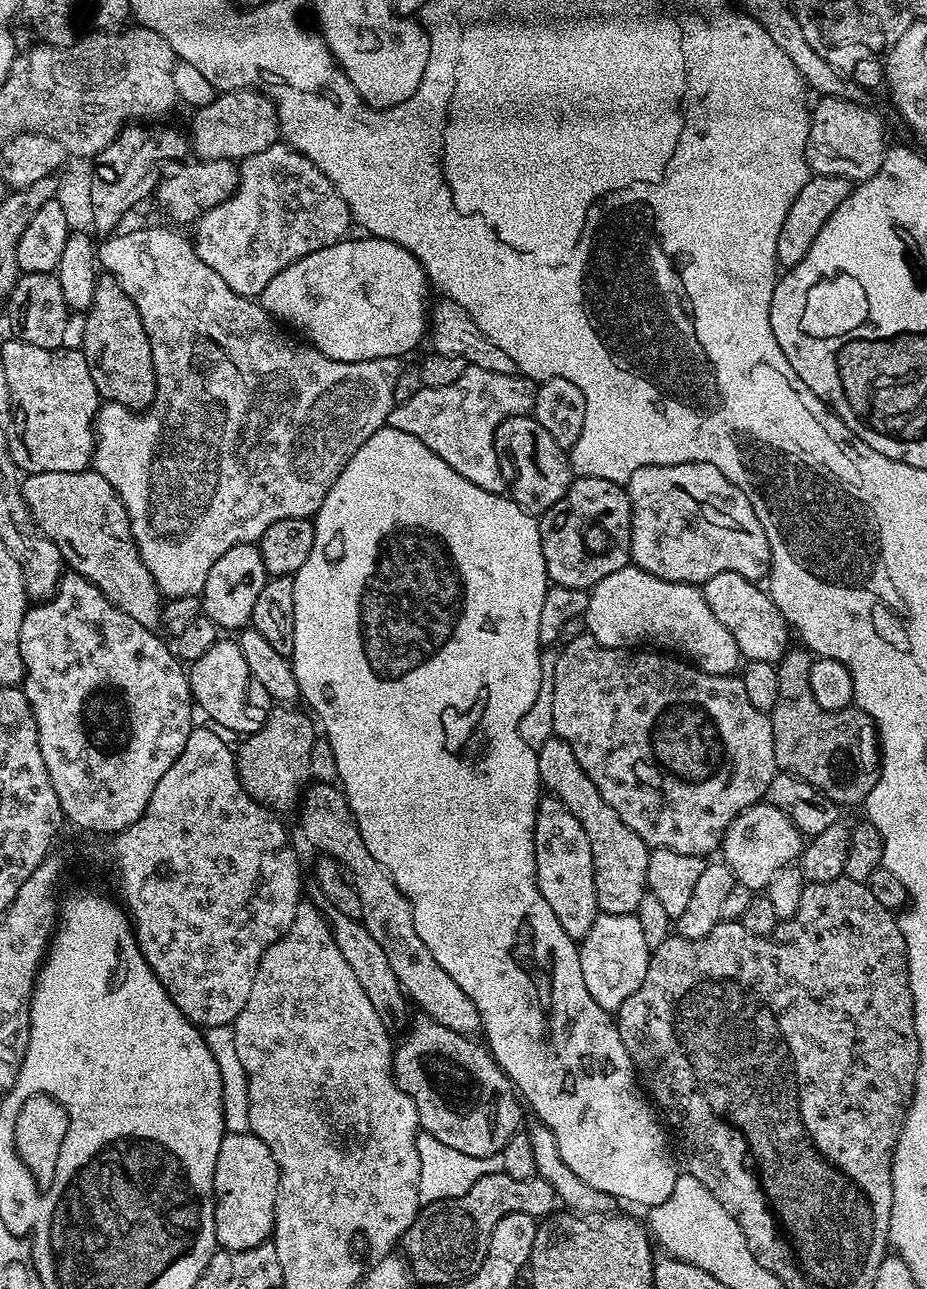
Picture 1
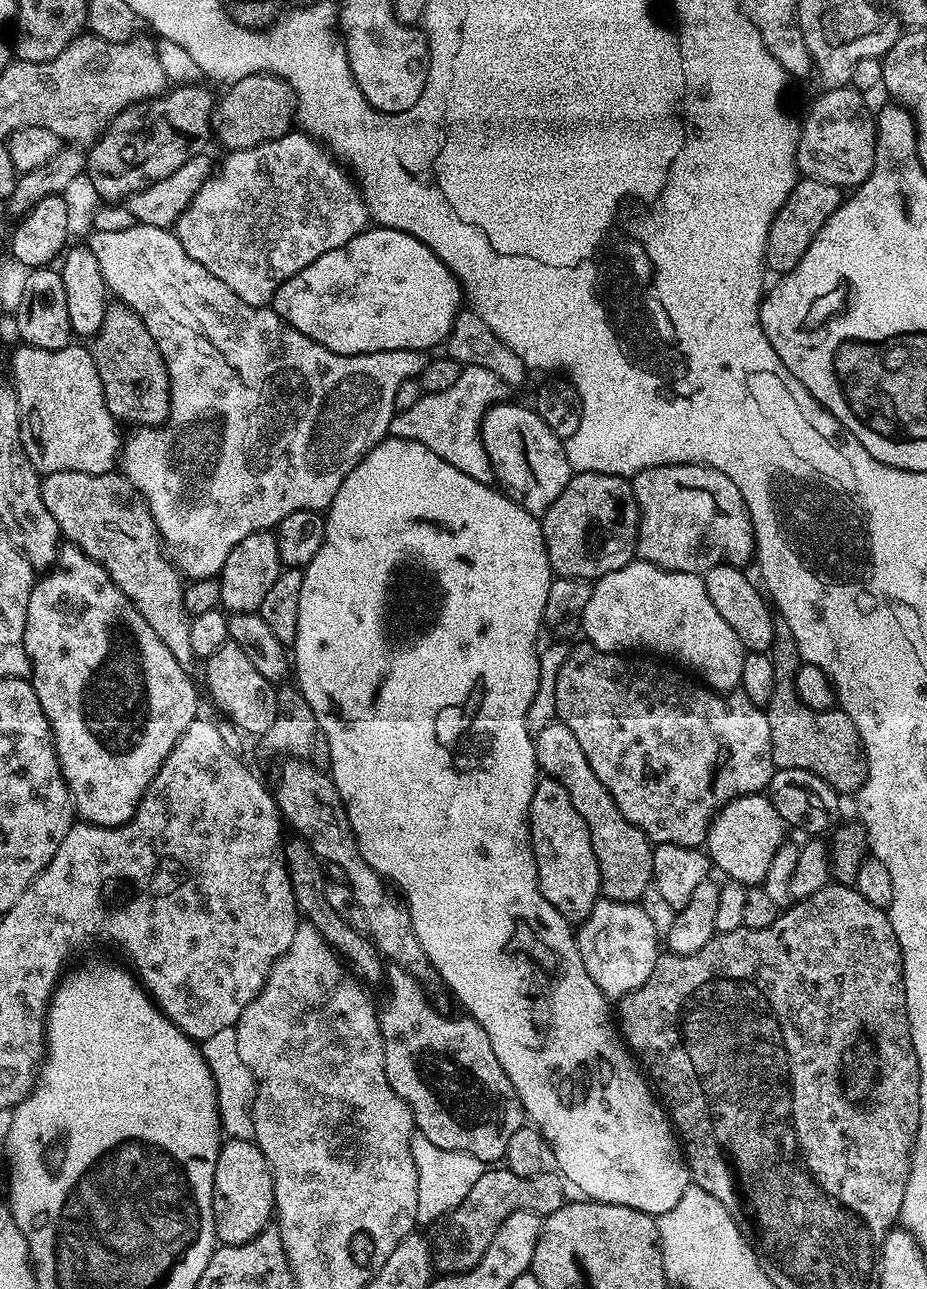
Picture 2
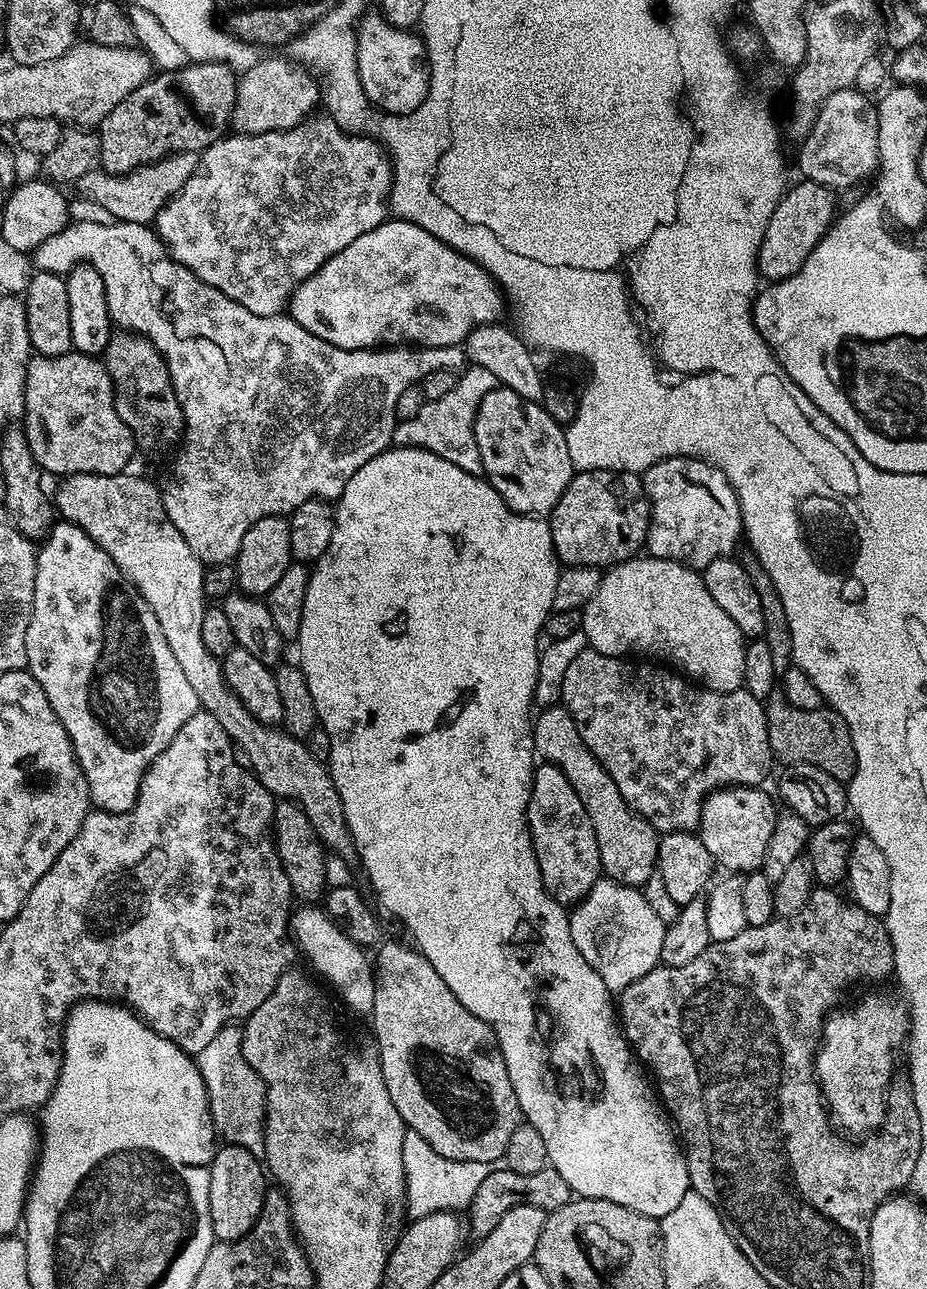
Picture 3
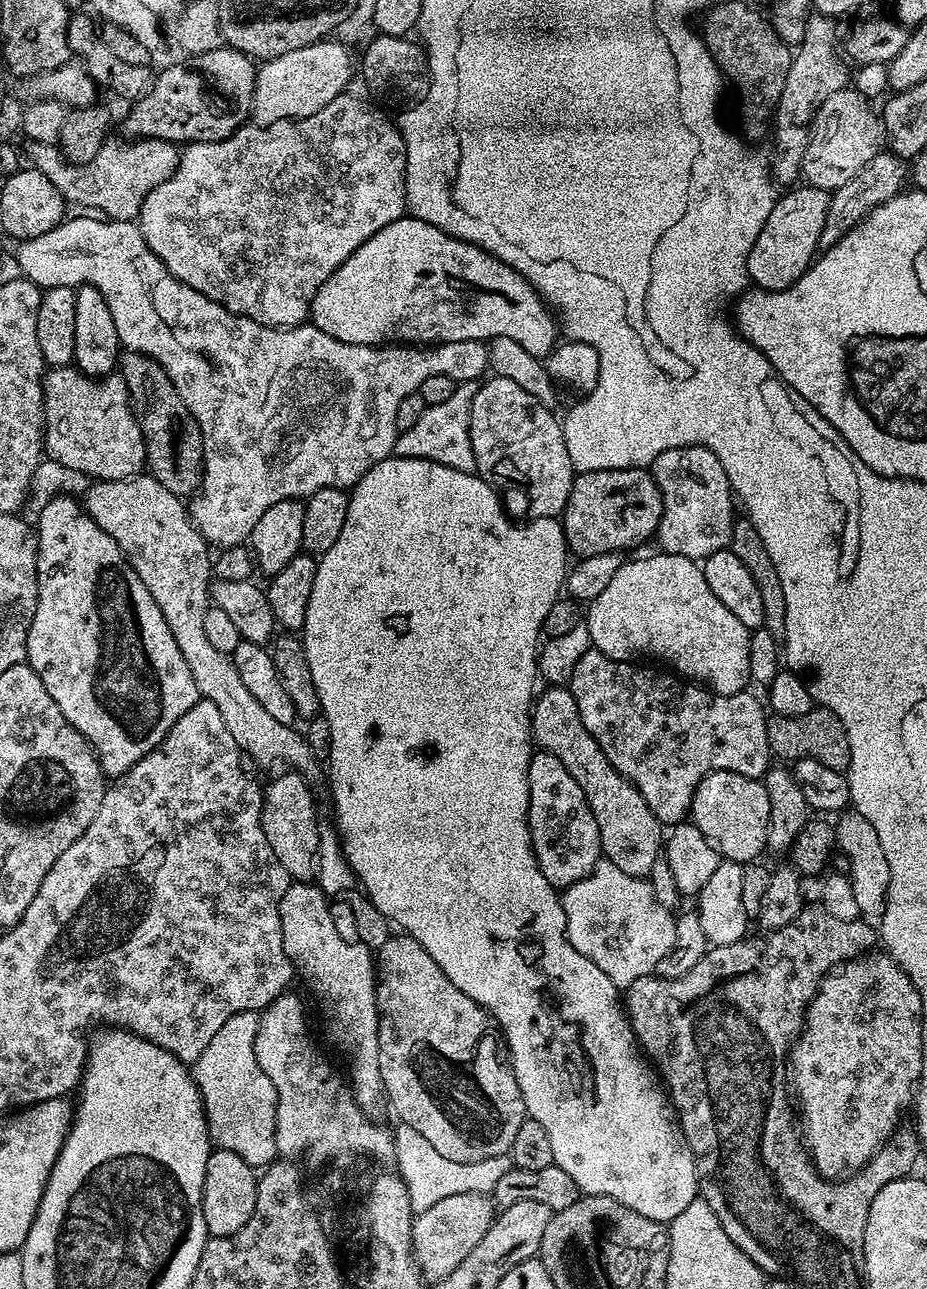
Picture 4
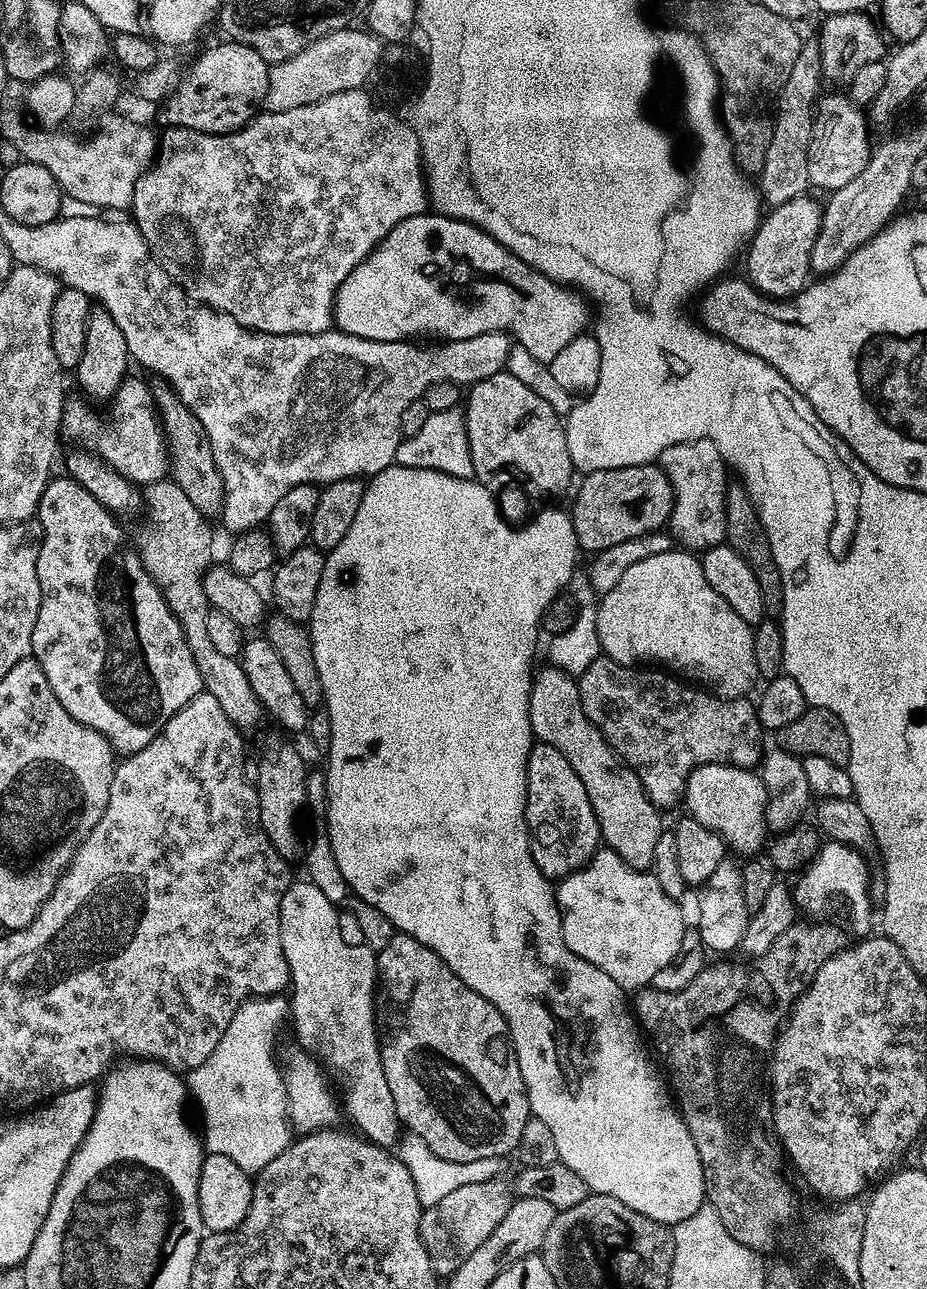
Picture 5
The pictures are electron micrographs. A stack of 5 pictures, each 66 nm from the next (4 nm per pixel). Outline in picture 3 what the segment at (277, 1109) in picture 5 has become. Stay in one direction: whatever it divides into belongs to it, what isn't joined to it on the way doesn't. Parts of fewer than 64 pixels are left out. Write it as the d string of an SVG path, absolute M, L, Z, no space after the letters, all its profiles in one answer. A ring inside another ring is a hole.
M230 1023L195 1057L208 1091L208 1108L212 1111L212 1124L227 1143L250 1150L257 1158L264 1155L264 1107L266 1090L262 1078L246 1062L242 1054L242 1031Z

